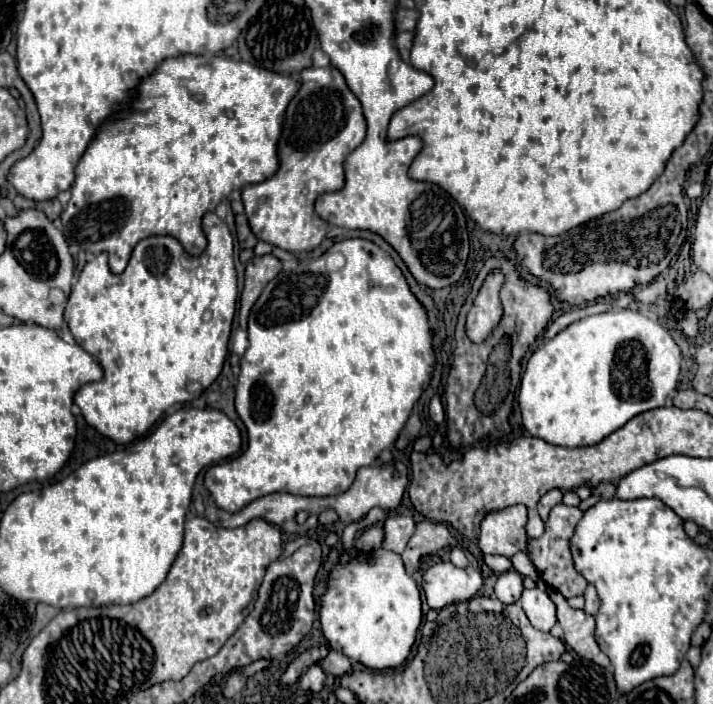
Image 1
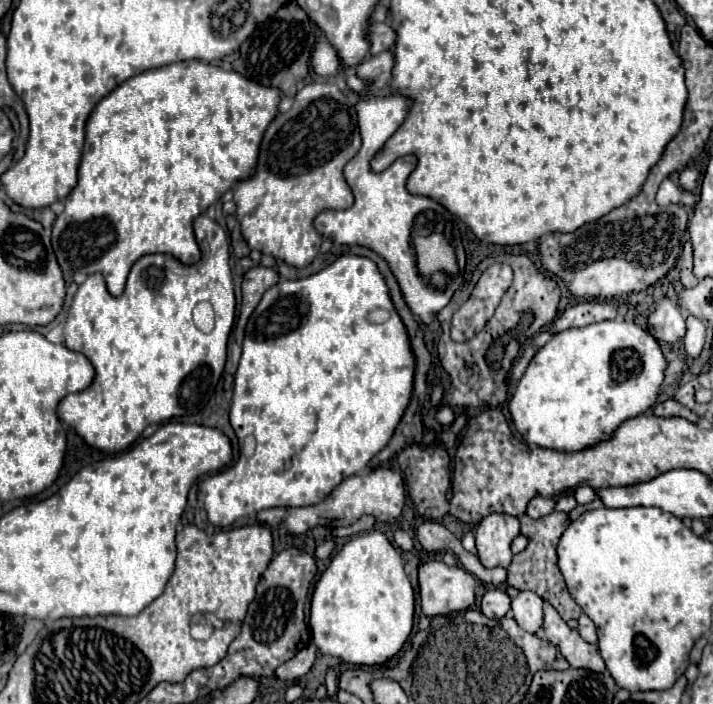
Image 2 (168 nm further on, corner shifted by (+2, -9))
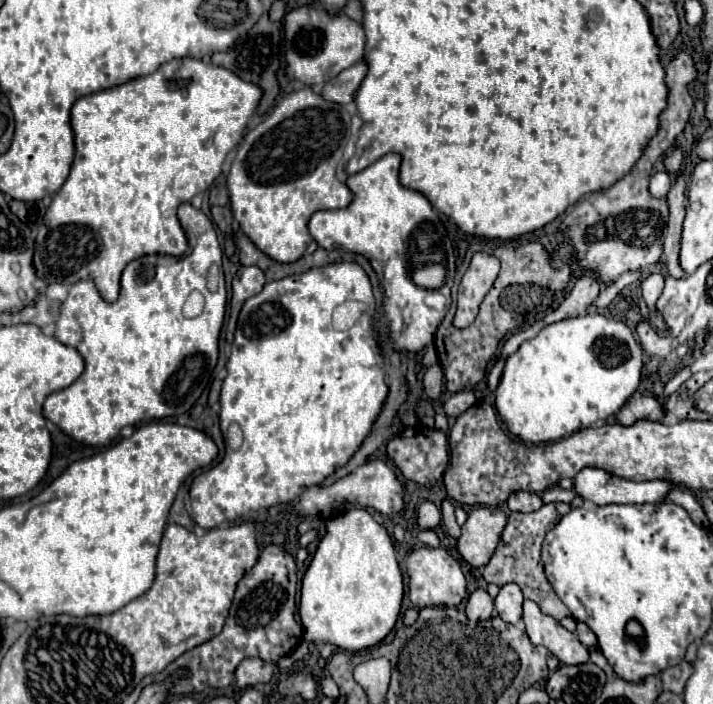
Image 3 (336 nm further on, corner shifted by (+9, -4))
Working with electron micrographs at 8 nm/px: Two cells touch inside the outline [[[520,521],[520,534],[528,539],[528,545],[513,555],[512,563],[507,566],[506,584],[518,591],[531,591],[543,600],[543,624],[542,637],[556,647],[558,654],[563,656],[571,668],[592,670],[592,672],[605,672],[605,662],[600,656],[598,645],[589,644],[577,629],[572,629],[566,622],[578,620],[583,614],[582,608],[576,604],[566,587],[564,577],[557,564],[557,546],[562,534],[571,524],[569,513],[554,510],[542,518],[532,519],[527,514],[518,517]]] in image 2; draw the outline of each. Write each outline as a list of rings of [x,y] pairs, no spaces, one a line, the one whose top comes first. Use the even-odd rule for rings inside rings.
[[[554,510],[542,518],[532,519],[527,514],[518,517],[520,521],[520,534],[528,539],[528,545],[513,555],[512,563],[507,566],[506,584],[518,591],[531,591],[536,593],[543,601],[552,605],[564,622],[578,620],[583,614],[582,608],[576,604],[566,587],[564,577],[557,564],[557,546],[562,534],[571,524],[569,513]]]
[[[543,601],[542,637],[556,647],[558,654],[563,656],[571,668],[592,670],[592,672],[605,672],[605,662],[600,656],[598,645],[589,644],[577,629],[572,629],[555,608]]]

